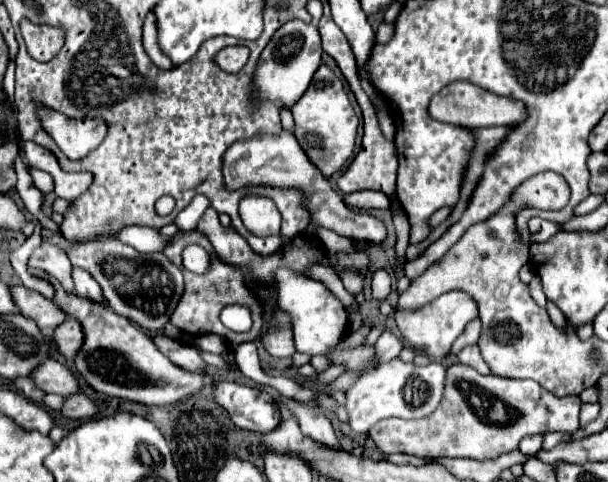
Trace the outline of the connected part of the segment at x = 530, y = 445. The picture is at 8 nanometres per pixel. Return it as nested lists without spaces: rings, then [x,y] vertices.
[[[533,435],[533,437],[525,437],[525,439],[521,439],[521,445],[519,445],[519,449],[521,449],[521,453],[525,453],[525,455],[531,455],[531,453],[537,453],[539,449],[541,449],[541,435]]]

